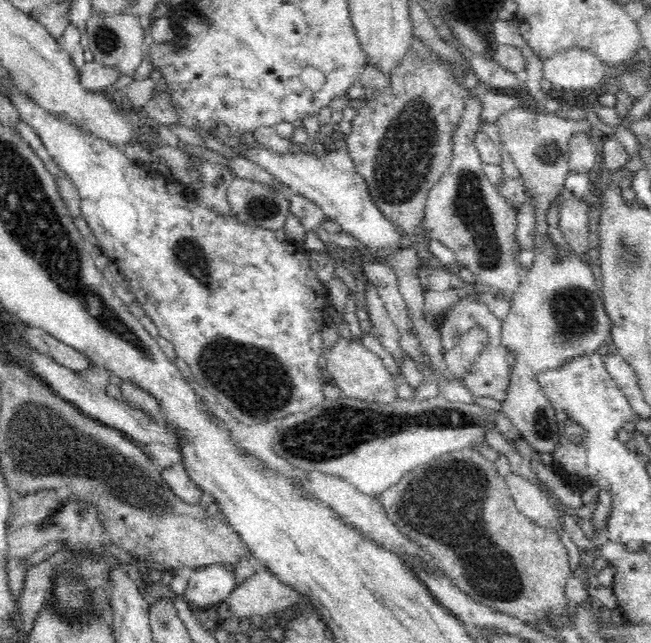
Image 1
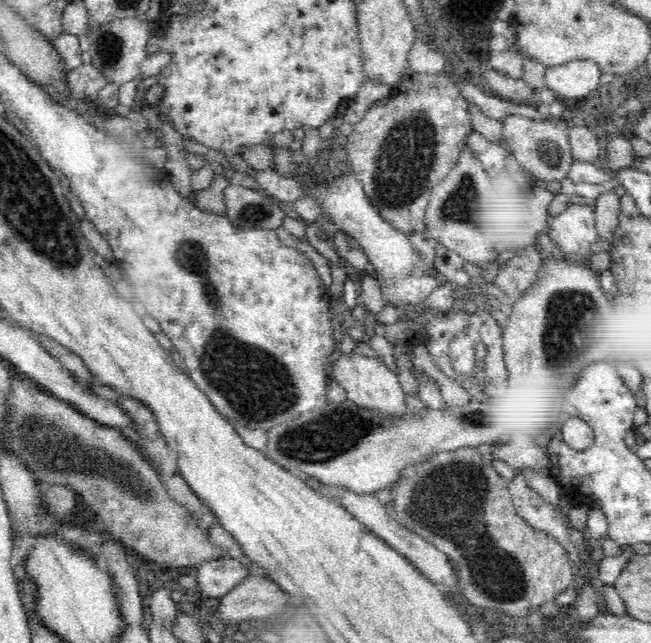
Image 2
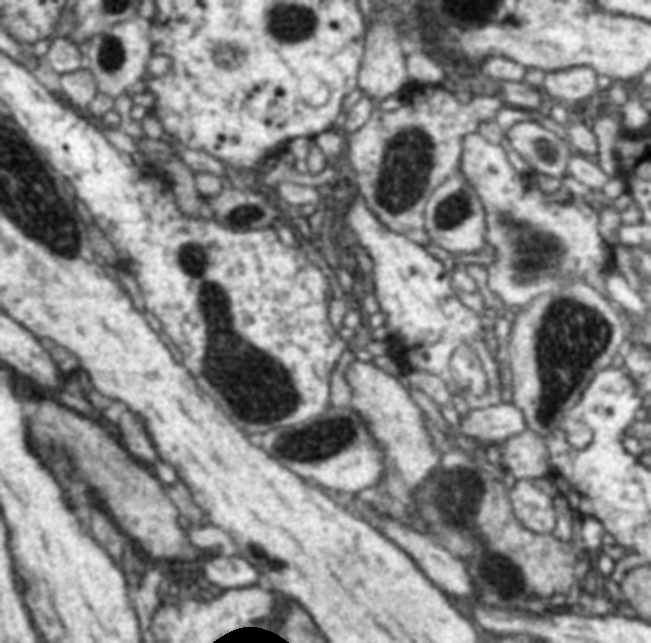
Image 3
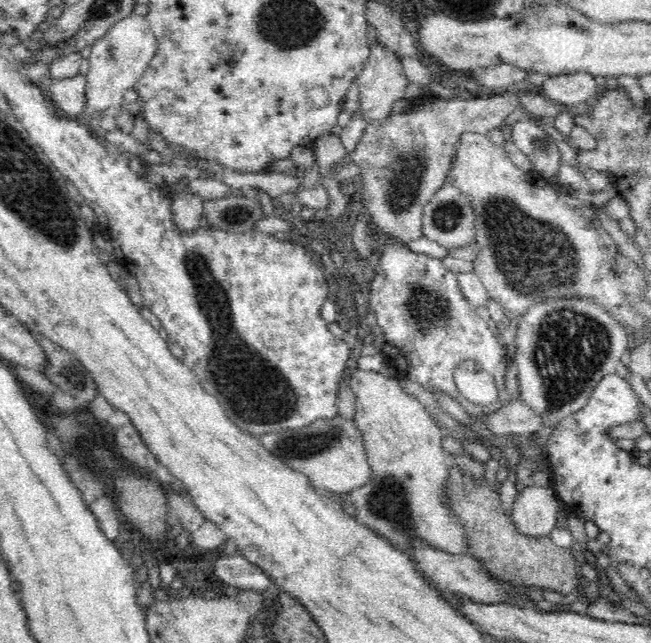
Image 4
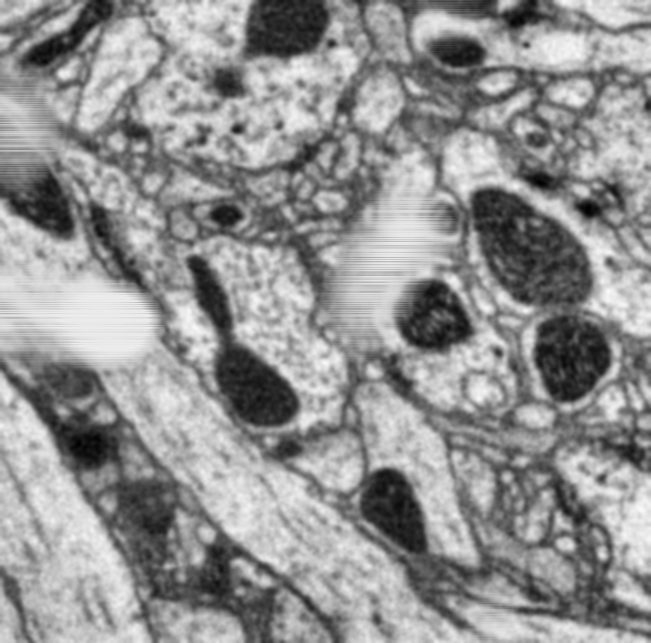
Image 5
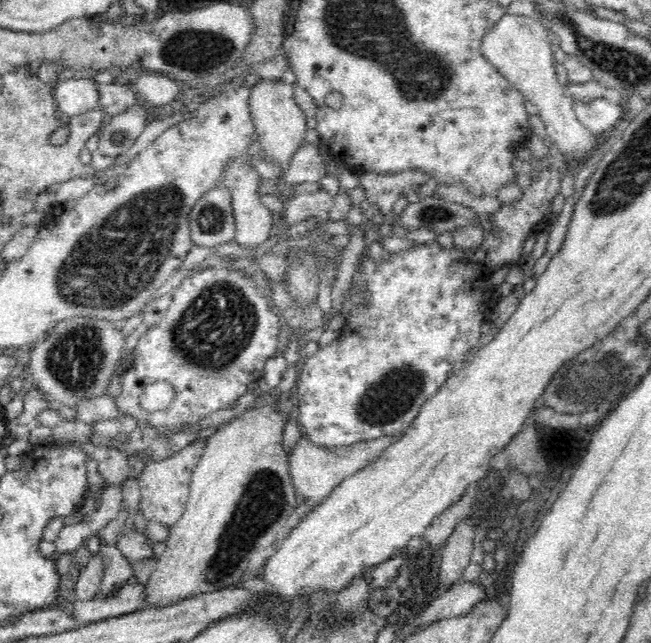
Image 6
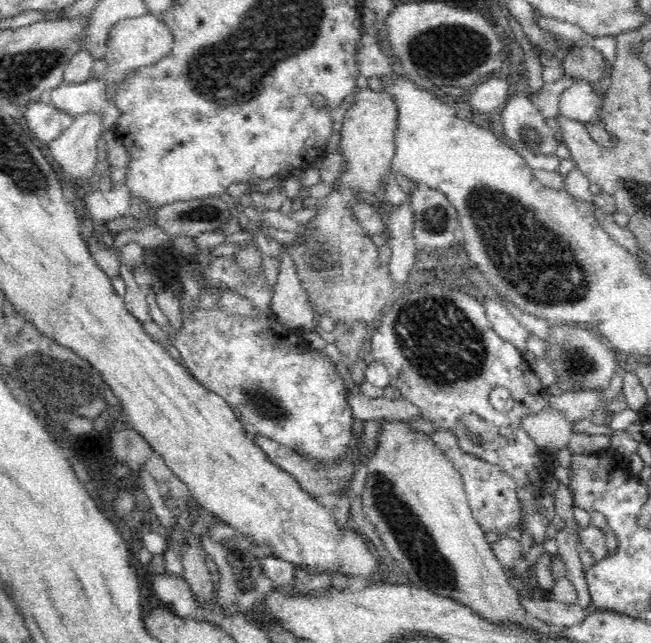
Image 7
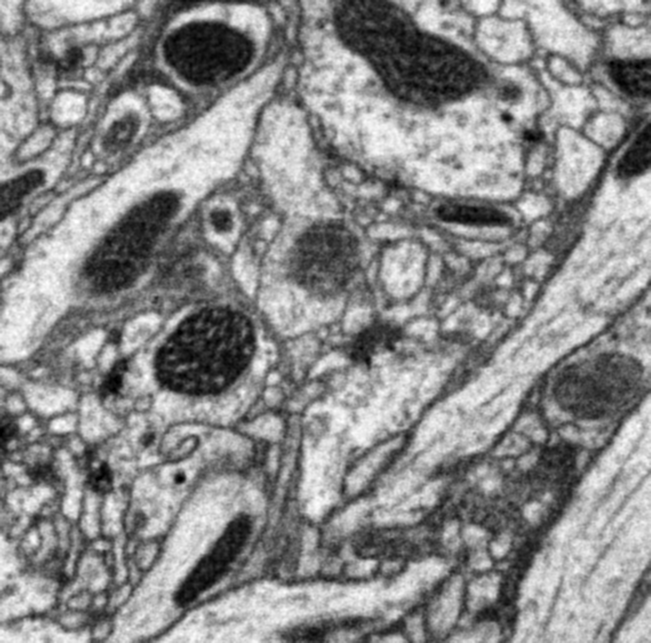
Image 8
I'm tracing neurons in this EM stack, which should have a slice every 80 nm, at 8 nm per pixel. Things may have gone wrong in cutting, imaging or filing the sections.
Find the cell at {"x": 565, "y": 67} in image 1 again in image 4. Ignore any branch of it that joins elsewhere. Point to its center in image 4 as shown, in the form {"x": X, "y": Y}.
{"x": 569, "y": 90}

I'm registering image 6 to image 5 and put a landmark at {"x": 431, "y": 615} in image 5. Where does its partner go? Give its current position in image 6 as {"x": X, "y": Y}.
{"x": 219, "y": 615}

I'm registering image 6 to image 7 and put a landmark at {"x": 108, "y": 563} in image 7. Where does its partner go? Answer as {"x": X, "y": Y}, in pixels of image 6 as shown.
{"x": 542, "y": 563}

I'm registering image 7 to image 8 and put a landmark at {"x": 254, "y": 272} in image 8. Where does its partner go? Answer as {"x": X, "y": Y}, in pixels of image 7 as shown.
{"x": 396, "y": 272}

